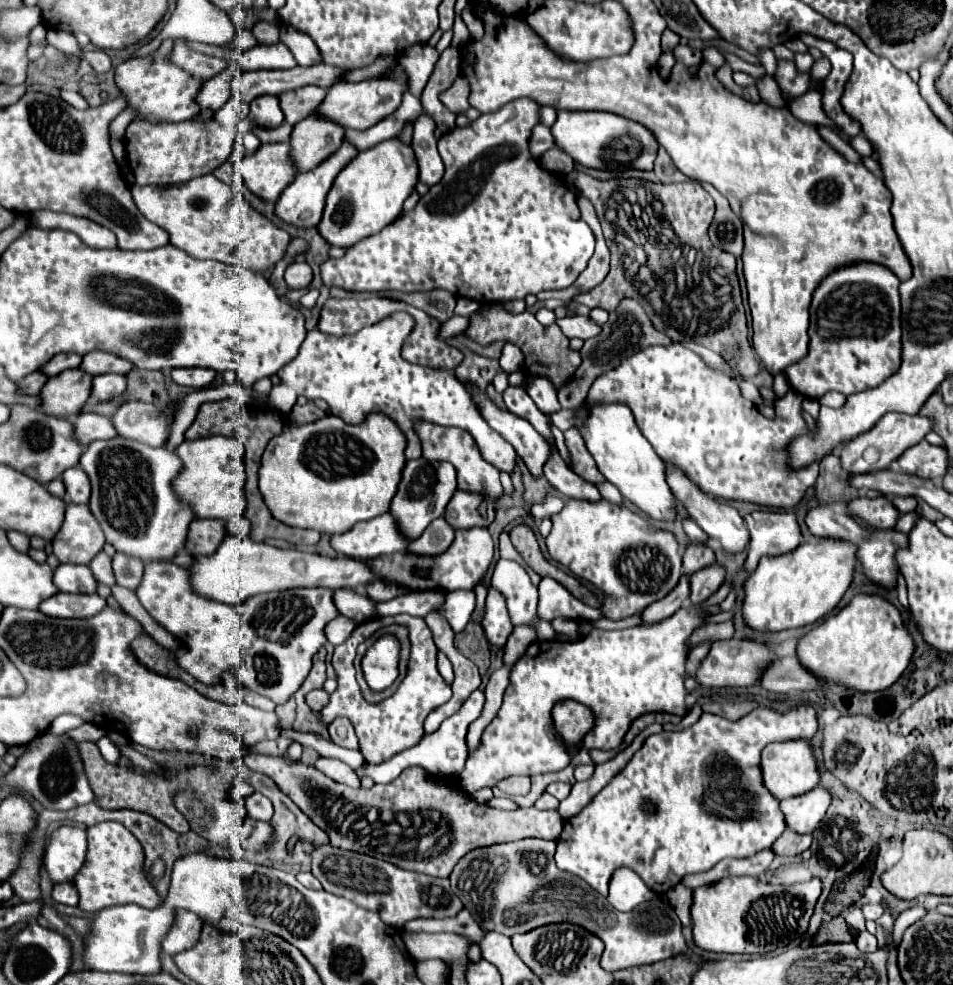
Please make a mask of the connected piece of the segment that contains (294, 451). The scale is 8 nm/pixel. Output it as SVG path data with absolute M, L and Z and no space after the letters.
M371 413L361 425L347 425L335 415L327 415L313 425L285 423L279 437L271 439L259 467L259 491L271 515L299 529L313 529L323 535L337 535L349 531L359 521L369 521L383 515L389 507L401 469L405 465L405 435L399 427L383 413Z

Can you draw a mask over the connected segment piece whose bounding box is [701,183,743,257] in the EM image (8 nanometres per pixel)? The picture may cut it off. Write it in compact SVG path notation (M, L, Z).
M701 183L701 185L715 199L717 205L715 219L709 227L709 239L713 247L739 257L743 251L743 221L731 211L729 201L713 185L709 183Z

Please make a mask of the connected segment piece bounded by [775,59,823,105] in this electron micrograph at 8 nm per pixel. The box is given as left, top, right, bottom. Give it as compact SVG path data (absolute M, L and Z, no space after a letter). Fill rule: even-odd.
M783 59L777 61L775 83L781 89L785 105L789 105L791 99L805 95L811 89L823 93L823 81L813 81L811 73L801 73L793 61L783 61Z

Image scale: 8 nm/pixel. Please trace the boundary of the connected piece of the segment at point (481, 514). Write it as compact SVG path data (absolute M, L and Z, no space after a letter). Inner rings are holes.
M457 491L451 501L447 503L447 509L443 513L443 519L453 525L453 529L473 529L473 527L487 527L495 517L493 501L487 497L477 497L473 493L461 493Z

